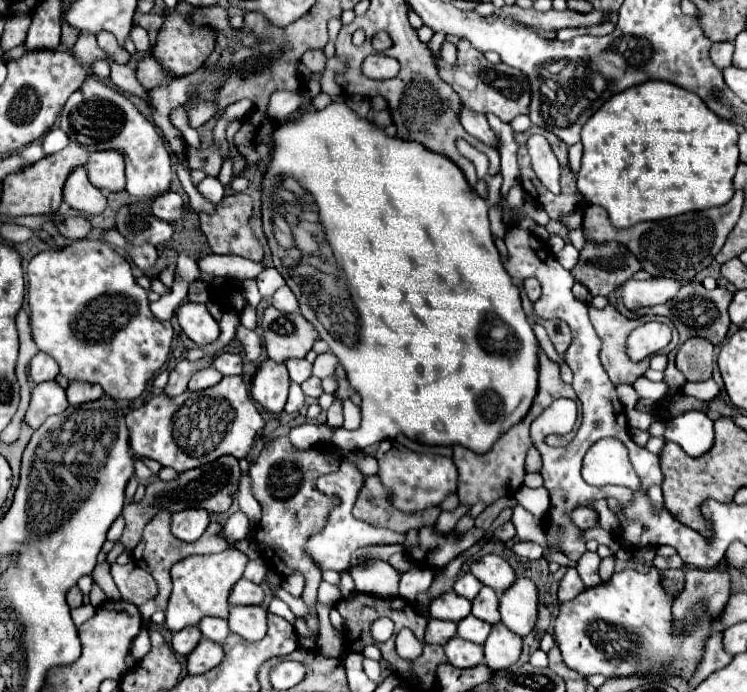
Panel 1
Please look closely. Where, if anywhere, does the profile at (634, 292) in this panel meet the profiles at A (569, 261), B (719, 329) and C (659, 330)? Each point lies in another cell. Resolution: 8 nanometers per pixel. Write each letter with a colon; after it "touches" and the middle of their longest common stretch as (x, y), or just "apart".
A: apart
B: touches (661, 303)
C: apart

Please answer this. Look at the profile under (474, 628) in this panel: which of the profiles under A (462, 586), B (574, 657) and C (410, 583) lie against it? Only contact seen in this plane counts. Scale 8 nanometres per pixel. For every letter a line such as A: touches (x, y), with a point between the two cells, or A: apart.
A: apart
B: apart
C: apart

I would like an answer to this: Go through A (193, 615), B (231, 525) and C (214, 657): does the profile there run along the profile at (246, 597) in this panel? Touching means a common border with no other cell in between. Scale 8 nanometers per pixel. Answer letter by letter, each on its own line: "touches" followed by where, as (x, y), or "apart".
A: touches (230, 591)
B: apart
C: apart

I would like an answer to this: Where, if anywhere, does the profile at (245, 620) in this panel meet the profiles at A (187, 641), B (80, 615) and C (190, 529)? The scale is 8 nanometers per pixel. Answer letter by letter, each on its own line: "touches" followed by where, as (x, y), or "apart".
A: apart
B: apart
C: apart

